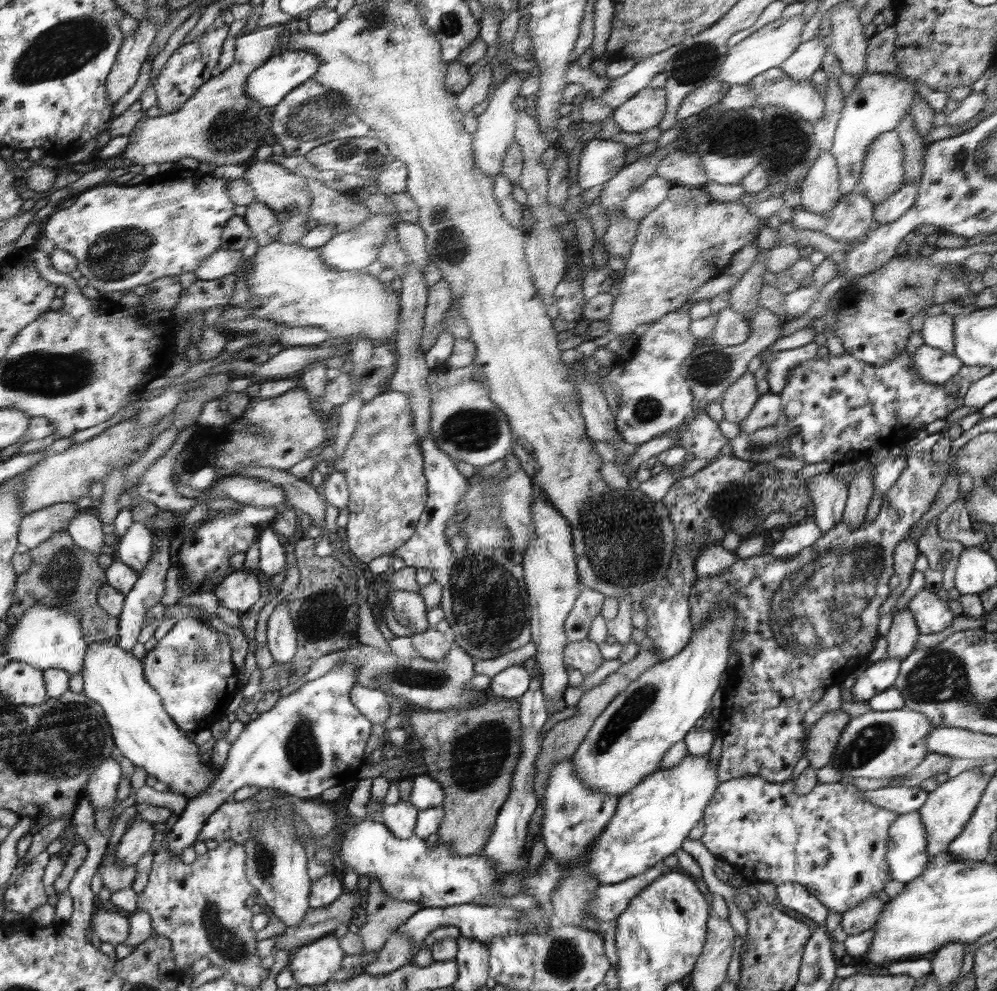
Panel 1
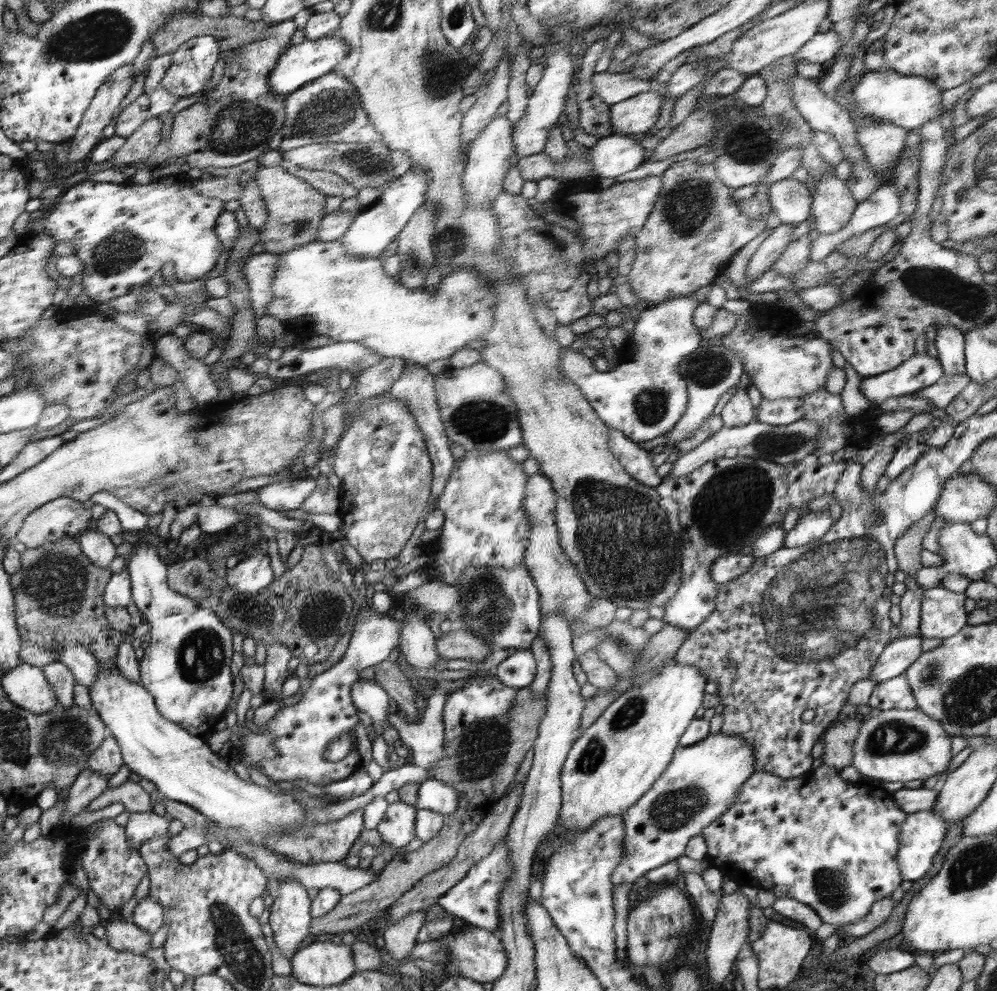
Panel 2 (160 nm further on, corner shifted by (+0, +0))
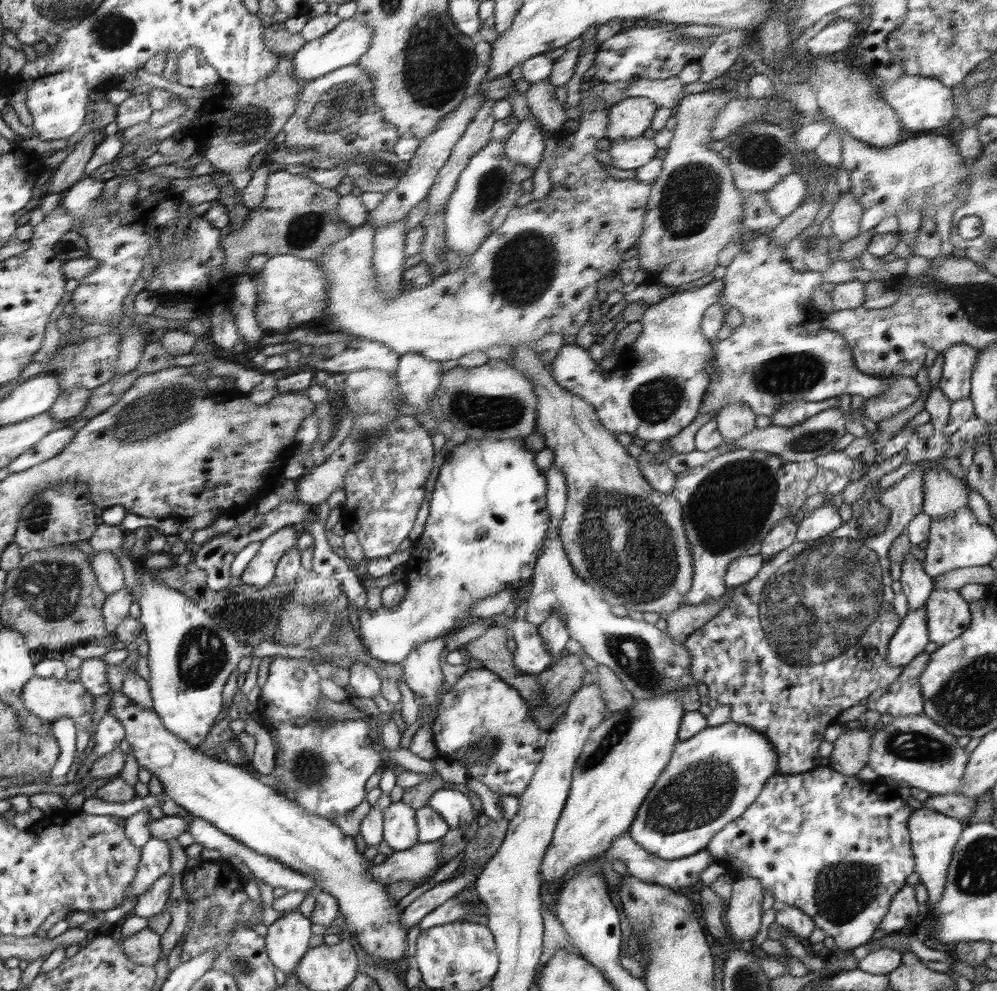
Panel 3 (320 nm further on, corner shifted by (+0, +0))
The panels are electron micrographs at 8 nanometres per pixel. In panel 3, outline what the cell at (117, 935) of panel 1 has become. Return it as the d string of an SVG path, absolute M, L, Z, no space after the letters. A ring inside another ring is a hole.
M148 927L123 942L120 939L120 946L126 952L128 959L138 964L155 966L159 962L161 937Z

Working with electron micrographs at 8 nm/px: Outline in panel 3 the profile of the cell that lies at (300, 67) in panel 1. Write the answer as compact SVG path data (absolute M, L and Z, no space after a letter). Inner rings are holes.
M350 18L350 20L341 21L330 33L326 33L316 40L306 41L306 44L298 52L293 53L295 78L312 81L331 74L333 71L356 65L360 57L371 48L373 36L372 28L358 20Z

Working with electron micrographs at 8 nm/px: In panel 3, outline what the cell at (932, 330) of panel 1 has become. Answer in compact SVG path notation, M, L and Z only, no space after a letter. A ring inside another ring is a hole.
M957 342L942 355L944 366L937 385L951 403L966 398L971 391L973 368L979 355L977 350L963 342Z

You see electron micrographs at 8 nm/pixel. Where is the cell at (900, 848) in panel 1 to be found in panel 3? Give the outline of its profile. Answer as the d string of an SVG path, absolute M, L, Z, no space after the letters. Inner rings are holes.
M915 806L913 813L908 819L907 827L911 838L915 872L920 876L919 882L927 888L927 907L930 908L938 903L940 895L945 891L948 867L953 857L953 850L966 826L956 820L956 818L950 818L948 815L937 813L935 810L930 810L926 807L919 808Z

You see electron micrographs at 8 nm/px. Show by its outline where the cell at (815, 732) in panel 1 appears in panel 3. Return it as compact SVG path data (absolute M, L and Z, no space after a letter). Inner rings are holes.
M858 724L849 725L834 742L829 765L844 776L854 776L869 764L871 732Z

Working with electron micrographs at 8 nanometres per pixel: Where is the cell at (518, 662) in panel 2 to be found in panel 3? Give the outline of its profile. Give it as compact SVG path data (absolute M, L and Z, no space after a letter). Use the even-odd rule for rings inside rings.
M506 611L494 614L494 616L490 616L487 620L492 620L492 627L506 628L516 641L516 649L513 652L515 663L524 674L539 675L551 665L553 654L548 650L546 642L542 640L539 628L535 624L526 622L524 619L515 619Z

